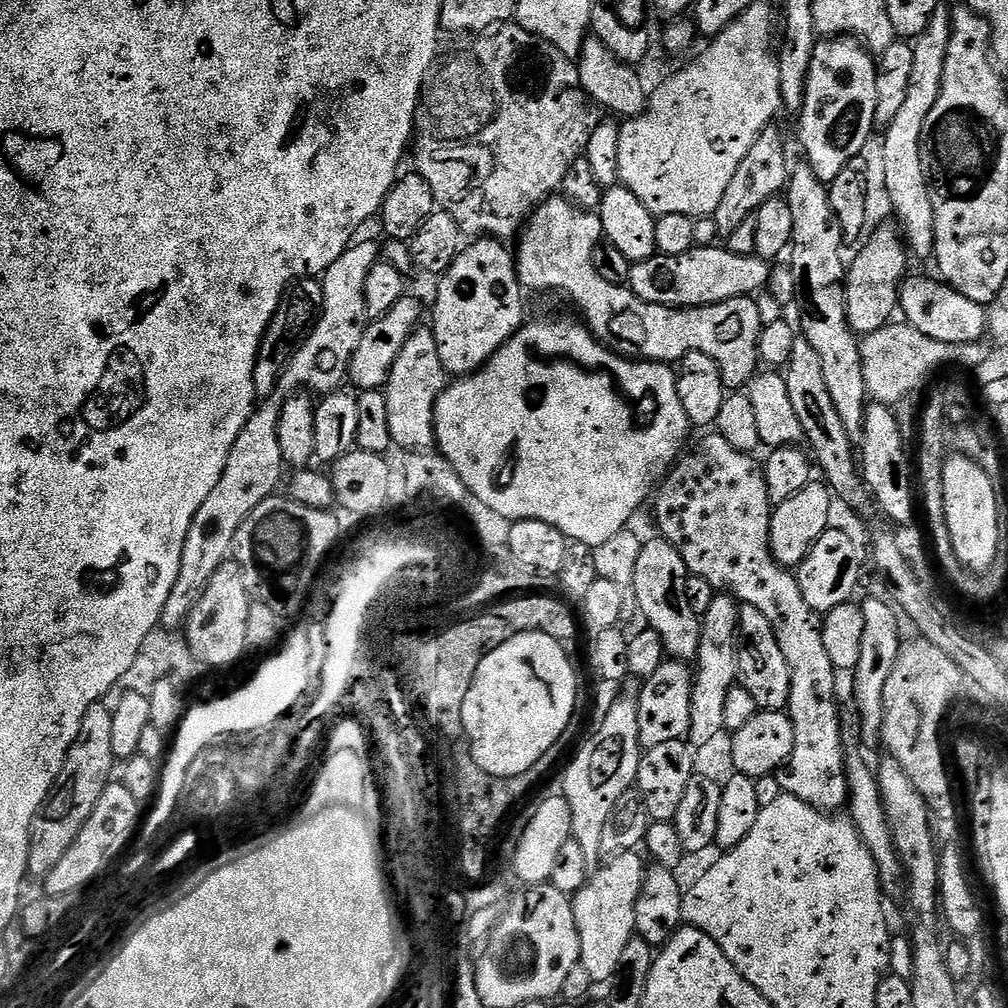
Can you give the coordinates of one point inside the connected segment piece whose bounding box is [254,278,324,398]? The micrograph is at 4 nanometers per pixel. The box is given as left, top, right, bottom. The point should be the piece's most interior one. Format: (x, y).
(299, 311)

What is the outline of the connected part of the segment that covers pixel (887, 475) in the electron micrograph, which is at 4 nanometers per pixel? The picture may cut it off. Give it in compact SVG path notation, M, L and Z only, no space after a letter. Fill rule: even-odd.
M879 402L869 403L864 411L864 452L862 448L862 475L864 483L867 484L869 493L873 497L880 499L882 507L888 511L888 516L892 520L897 520L900 524L908 524L912 520L912 478L914 482L914 468L908 465L908 452L904 449L904 436L900 433L900 424L896 421L896 416L891 407Z

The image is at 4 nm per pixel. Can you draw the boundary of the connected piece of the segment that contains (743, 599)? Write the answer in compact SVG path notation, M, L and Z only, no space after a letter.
M718 434L711 435L702 437L700 445L693 452L685 451L673 463L670 471L655 489L654 501L656 500L656 524L660 527L659 535L663 539L669 540L674 546L674 550L678 550L678 554L682 554L682 562L686 562L691 575L706 578L706 582L710 582L712 588L735 598L740 604L754 606L754 610L760 611L766 617L766 622L770 622L770 626L774 630L774 638L778 638L778 647L781 648L782 655L786 657L786 662L790 666L790 698L788 699L786 711L794 726L794 750L790 754L788 763L775 773L776 781L779 782L783 795L793 796L810 806L814 806L820 812L832 814L843 809L848 803L848 771L844 768L844 743L840 733L842 708L841 705L836 705L836 676L838 677L838 670L830 662L830 658L826 655L826 645L822 642L822 616L821 613L814 611L806 603L806 598L802 598L802 590L800 589L800 583L796 580L796 572L781 565L771 552L770 530L774 505L768 493L768 483L764 477L763 463L759 459L756 461L757 457L753 453L736 450L734 446L730 446L730 442L726 442L726 438L722 438Z

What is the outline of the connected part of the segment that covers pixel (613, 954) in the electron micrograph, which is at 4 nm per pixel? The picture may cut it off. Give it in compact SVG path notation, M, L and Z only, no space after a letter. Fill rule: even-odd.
M635 850L613 855L607 862L601 863L589 875L582 890L571 897L574 922L578 926L580 964L586 966L586 971L594 982L611 981L615 977L622 962L622 950L626 950L626 942L634 938L634 910L646 871L645 857L640 857L640 854Z

